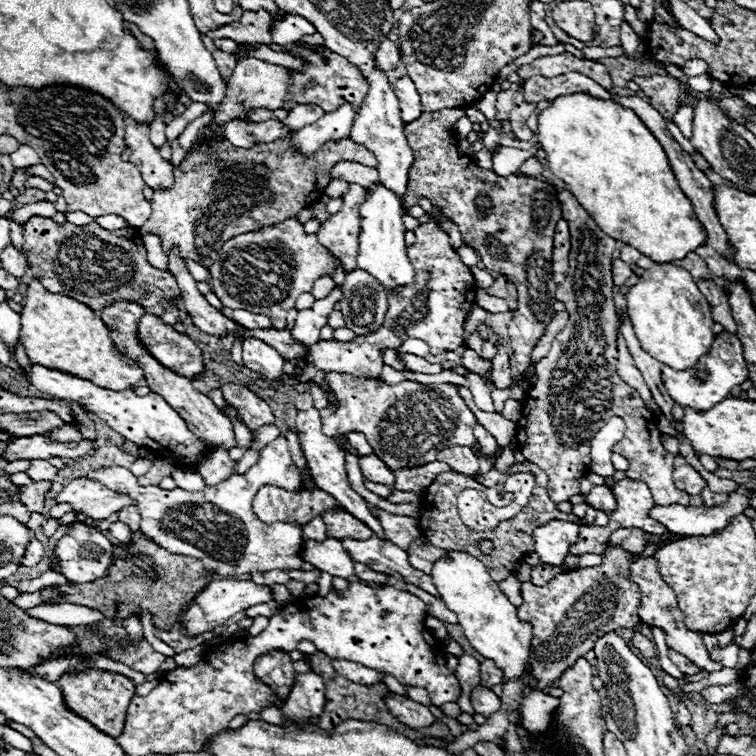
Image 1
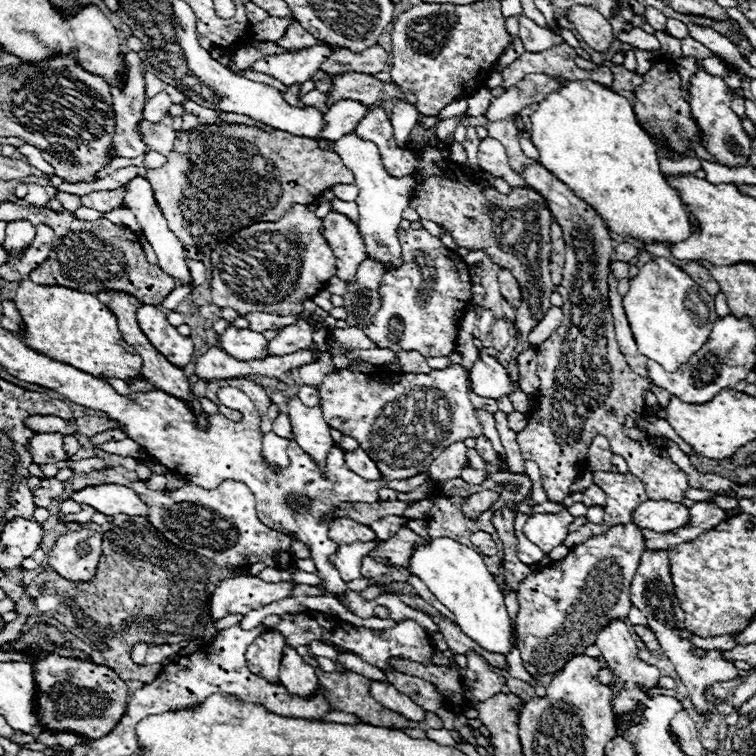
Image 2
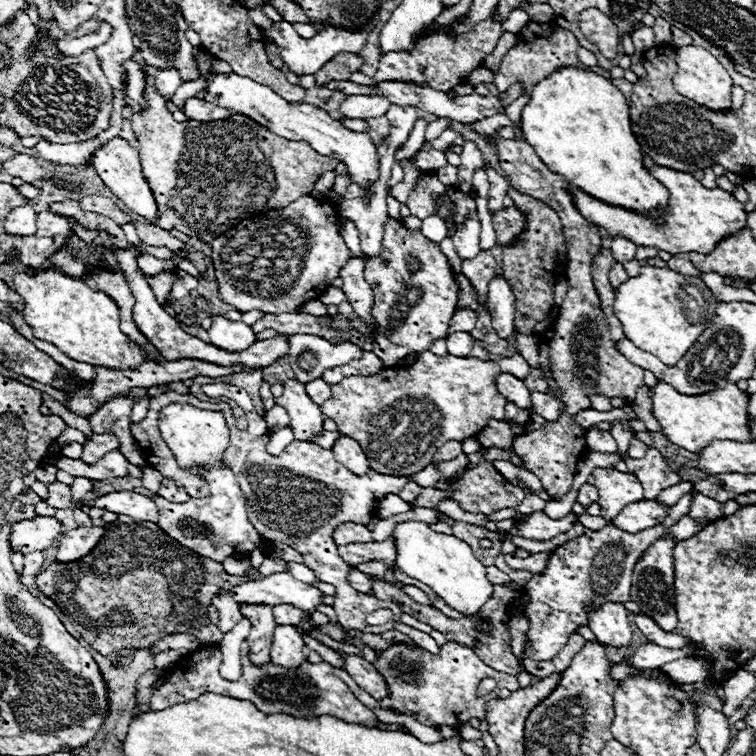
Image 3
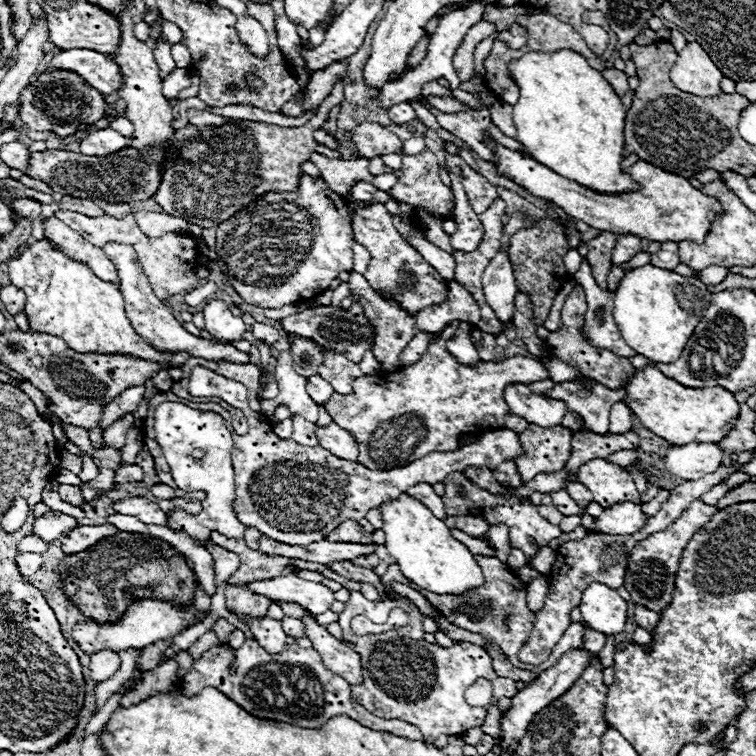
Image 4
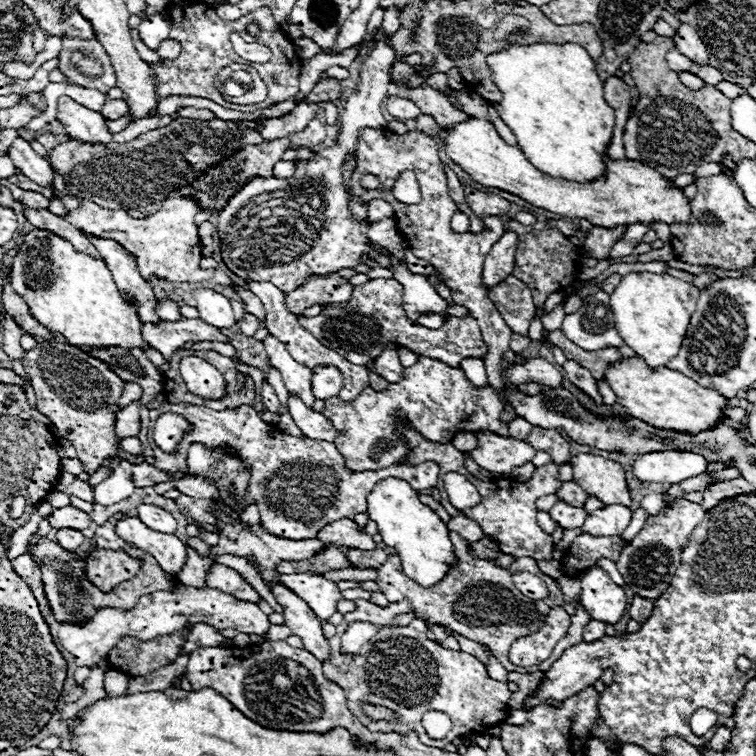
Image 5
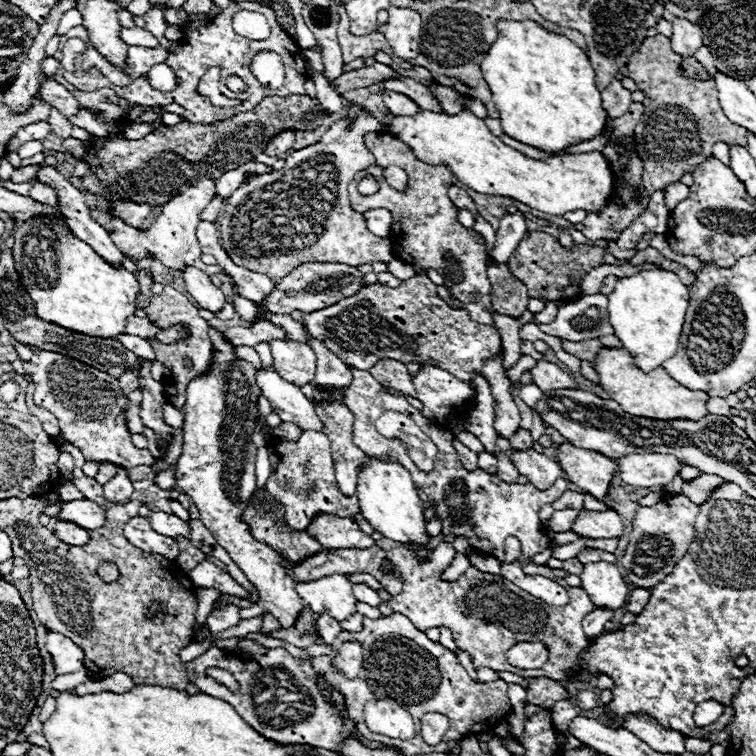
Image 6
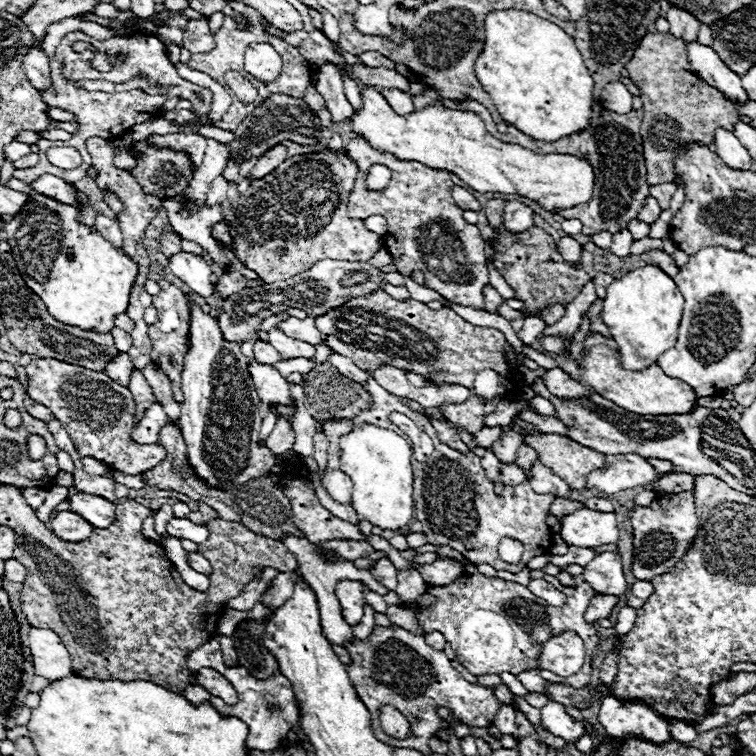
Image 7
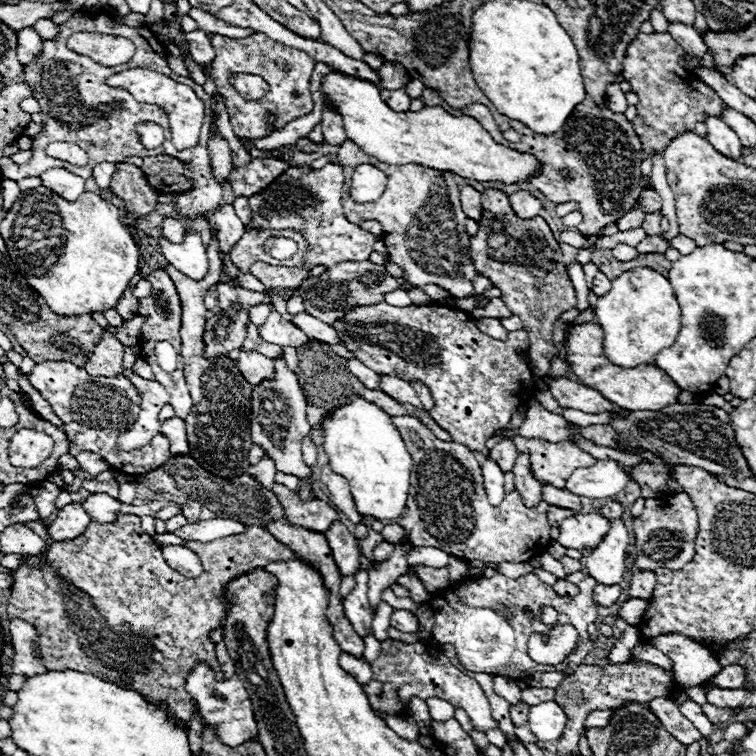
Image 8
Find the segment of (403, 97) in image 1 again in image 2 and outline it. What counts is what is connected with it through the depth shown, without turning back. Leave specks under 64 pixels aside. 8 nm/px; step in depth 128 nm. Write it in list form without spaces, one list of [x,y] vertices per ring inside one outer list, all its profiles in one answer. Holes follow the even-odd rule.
[[[398,100],[392,108],[392,116],[390,116],[390,122],[392,122],[392,132],[394,132],[394,140],[396,140],[396,146],[398,148],[406,148],[406,140],[412,132],[412,128],[416,126],[418,122],[418,110],[416,106],[412,106],[410,102],[406,100]]]

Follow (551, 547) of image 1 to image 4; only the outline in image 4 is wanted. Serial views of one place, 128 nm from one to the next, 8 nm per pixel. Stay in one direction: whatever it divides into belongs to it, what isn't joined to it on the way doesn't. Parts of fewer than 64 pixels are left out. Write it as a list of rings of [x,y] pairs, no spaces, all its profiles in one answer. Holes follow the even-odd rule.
[[[450,472],[446,478],[444,478],[444,486],[446,486],[446,494],[444,494],[444,506],[446,506],[446,514],[448,516],[480,516],[484,518],[490,526],[496,526],[496,524],[506,524],[510,534],[508,534],[508,540],[510,540],[510,546],[512,548],[518,548],[526,554],[526,560],[532,560],[536,556],[536,552],[544,546],[548,546],[550,540],[558,538],[562,532],[558,526],[546,522],[536,506],[532,504],[530,496],[512,496],[512,494],[490,494],[482,488],[478,488],[474,482],[470,482],[464,472]],[[456,486],[462,486],[466,492],[468,492],[468,498],[458,498],[456,496]],[[530,538],[536,540],[536,546],[530,544]]]

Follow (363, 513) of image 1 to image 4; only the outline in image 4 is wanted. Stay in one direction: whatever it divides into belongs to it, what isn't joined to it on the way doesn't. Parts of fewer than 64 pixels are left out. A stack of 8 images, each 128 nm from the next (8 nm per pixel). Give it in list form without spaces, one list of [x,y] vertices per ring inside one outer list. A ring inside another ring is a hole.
[[[290,350],[280,352],[280,356],[276,358],[276,366],[274,366],[274,378],[280,386],[280,394],[274,400],[266,400],[260,402],[262,413],[271,418],[280,404],[286,404],[290,408],[292,414],[298,414],[302,418],[306,418],[308,422],[318,422],[318,404],[310,398],[306,384],[308,378],[300,376],[294,366],[292,366],[292,354]]]

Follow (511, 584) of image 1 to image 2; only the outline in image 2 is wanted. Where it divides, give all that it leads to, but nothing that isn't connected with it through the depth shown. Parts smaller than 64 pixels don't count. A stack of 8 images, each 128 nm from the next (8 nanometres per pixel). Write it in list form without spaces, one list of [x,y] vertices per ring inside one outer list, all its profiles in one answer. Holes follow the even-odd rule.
[[[512,592],[512,594],[508,594],[504,600],[506,600],[506,608],[508,608],[508,614],[510,614],[512,626],[516,628],[516,616],[518,616],[518,608],[520,608],[520,604],[518,604],[518,596]]]

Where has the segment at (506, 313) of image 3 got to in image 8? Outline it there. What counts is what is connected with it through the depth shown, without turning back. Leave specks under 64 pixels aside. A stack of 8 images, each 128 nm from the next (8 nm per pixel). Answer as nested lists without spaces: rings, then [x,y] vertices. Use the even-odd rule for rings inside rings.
[[[518,190],[510,196],[510,204],[514,206],[514,212],[520,216],[520,218],[530,218],[530,216],[536,216],[540,210],[542,210],[542,202],[540,198],[536,198],[534,194],[526,192],[526,190]]]

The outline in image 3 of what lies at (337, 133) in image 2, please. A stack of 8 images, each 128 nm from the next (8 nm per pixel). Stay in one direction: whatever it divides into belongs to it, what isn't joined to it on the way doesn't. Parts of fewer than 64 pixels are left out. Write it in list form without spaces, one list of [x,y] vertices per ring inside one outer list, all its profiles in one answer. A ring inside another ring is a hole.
[[[348,96],[342,102],[342,114],[344,118],[378,118],[386,114],[390,108],[390,100],[384,96]]]

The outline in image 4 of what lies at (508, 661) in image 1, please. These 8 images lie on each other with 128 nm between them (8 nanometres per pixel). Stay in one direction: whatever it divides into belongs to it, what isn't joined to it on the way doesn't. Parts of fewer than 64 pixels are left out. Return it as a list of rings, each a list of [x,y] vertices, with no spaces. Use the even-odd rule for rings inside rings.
[[[404,492],[398,498],[390,498],[390,500],[382,502],[380,504],[380,514],[382,514],[382,530],[386,534],[384,546],[396,558],[402,574],[410,582],[416,582],[418,586],[422,586],[430,592],[436,592],[436,594],[456,594],[456,592],[468,590],[470,586],[480,586],[482,584],[482,570],[474,562],[472,552],[462,542],[458,542],[450,534],[450,528],[442,520],[438,520],[422,502],[418,502],[416,498],[412,498]]]

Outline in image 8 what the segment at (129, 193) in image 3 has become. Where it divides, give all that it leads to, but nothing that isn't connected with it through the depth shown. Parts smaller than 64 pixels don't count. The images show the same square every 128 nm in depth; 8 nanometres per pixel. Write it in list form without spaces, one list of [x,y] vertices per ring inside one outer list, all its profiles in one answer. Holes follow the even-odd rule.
[[[22,28],[16,32],[18,36],[18,48],[16,48],[16,54],[18,54],[18,60],[22,64],[30,62],[30,58],[34,58],[38,52],[40,52],[40,44],[42,44],[42,38],[34,32],[34,28]]]

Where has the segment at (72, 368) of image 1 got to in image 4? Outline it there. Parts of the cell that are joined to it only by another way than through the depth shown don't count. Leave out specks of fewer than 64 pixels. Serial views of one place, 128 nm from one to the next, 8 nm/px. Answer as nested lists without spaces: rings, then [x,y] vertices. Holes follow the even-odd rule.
[[[42,238],[32,242],[18,258],[8,262],[10,282],[26,294],[26,316],[34,332],[46,332],[64,338],[72,350],[96,354],[138,356],[152,362],[180,366],[188,352],[160,352],[134,332],[124,312],[124,298],[112,282],[100,280],[86,264],[68,258],[58,246]]]

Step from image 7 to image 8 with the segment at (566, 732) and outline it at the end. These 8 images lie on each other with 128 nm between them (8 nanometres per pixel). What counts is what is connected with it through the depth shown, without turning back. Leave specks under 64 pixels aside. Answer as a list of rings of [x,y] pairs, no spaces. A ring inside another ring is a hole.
[[[554,700],[542,702],[538,706],[530,706],[528,726],[530,726],[530,732],[542,742],[558,740],[566,726],[566,714]]]

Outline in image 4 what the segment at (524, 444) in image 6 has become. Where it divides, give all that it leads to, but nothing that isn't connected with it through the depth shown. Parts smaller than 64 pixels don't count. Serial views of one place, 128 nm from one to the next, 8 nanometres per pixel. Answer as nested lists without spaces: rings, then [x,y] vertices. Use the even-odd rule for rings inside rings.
[[[506,414],[506,428],[520,434],[520,432],[524,432],[528,428],[528,422],[524,418],[514,416],[514,414]]]

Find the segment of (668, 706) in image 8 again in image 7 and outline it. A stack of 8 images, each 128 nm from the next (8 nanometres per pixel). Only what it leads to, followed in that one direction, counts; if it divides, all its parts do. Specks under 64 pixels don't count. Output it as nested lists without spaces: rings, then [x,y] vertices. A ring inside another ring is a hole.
[[[668,720],[670,736],[680,744],[690,744],[694,738],[698,738],[698,732],[692,724],[686,724],[684,720]]]

